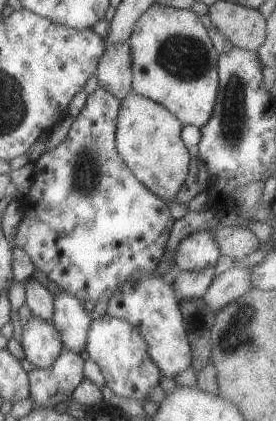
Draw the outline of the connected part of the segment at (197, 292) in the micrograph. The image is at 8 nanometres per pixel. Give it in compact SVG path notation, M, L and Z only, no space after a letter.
M207 267L201 271L175 270L173 287L177 291L179 300L182 297L187 299L203 298L207 289L215 279L215 267Z

